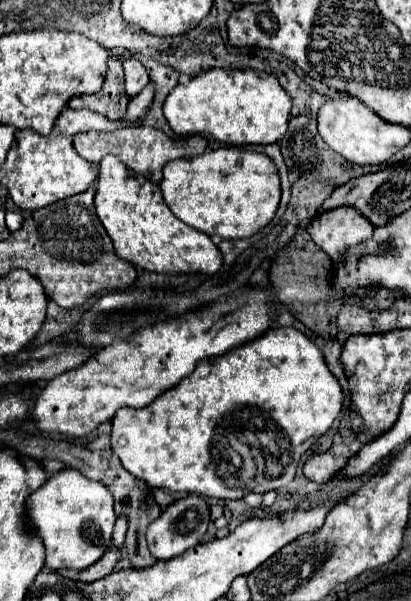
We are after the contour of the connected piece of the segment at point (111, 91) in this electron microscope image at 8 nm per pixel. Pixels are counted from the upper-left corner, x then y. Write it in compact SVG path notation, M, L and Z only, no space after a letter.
M112 58L108 62L108 74L104 80L104 86L100 92L90 96L76 96L68 102L70 108L88 108L92 112L98 112L106 116L108 120L122 120L126 114L128 96L124 92L124 72L122 62Z

